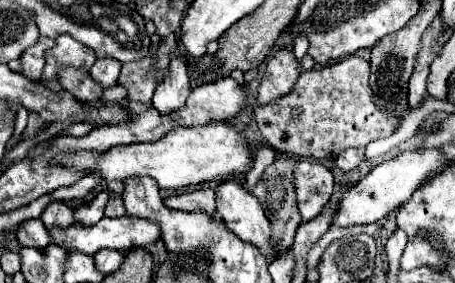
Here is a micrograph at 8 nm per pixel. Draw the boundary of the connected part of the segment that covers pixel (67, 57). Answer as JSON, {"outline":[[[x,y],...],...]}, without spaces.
{"outline":[[[61,34],[61,36],[57,36],[55,46],[47,52],[45,60],[47,60],[47,64],[45,64],[43,72],[41,72],[41,78],[35,80],[35,82],[43,84],[53,94],[63,94],[65,90],[59,84],[59,72],[63,68],[67,68],[67,66],[89,72],[91,66],[95,64],[97,56],[95,56],[95,52],[91,48],[79,44],[69,34]]]}

